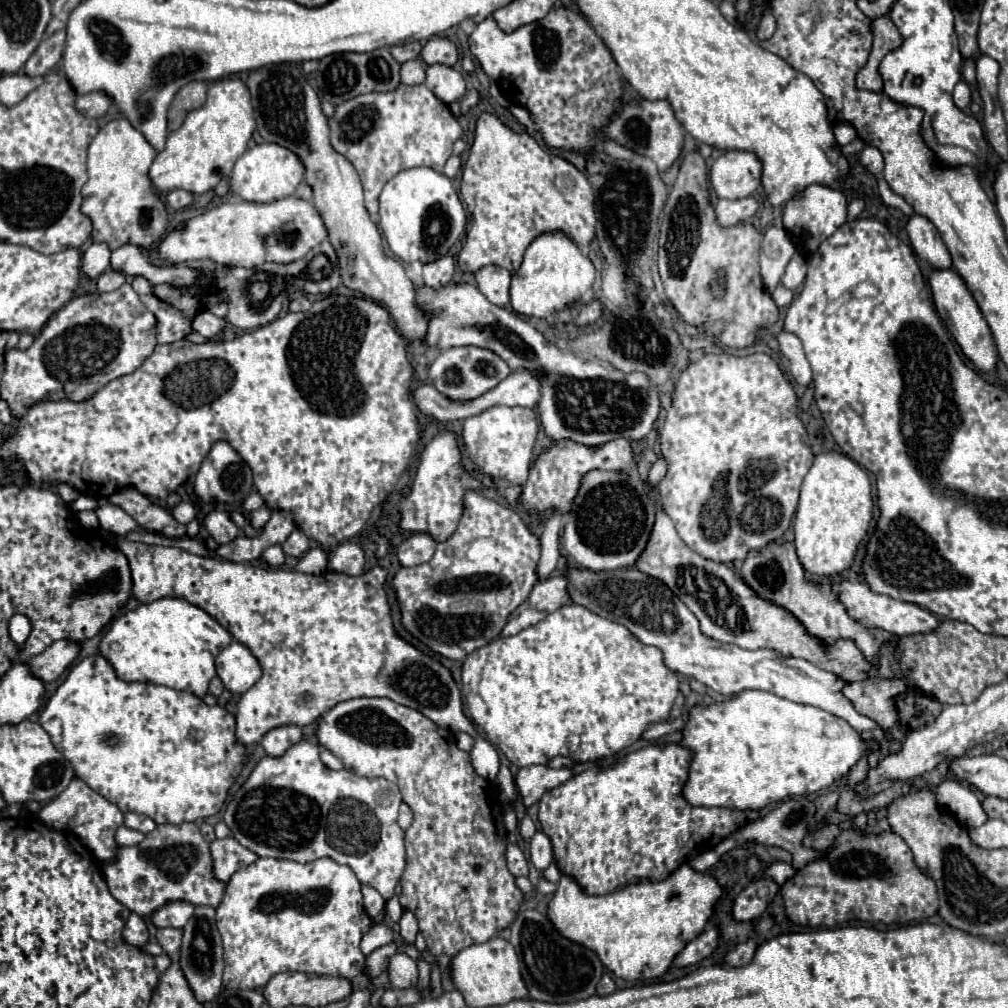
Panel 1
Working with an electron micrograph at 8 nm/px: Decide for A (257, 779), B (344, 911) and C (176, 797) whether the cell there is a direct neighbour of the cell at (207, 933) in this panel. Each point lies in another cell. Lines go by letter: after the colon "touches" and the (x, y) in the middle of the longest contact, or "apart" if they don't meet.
A: apart
B: touches (222, 946)
C: apart

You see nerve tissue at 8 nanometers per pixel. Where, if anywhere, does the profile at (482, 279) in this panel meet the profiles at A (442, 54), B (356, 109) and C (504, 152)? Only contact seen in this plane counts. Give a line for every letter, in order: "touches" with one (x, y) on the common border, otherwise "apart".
A: apart
B: apart
C: touches (495, 265)

